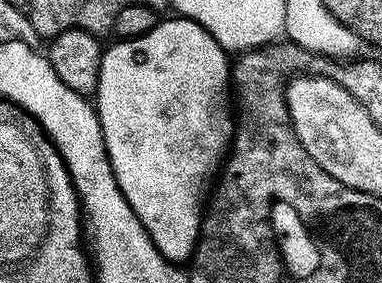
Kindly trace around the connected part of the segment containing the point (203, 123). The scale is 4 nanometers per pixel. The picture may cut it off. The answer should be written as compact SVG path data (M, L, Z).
M172 17L166 22L165 19L158 21L157 26L151 28L151 32L147 32L143 36L114 41L114 46L110 50L108 47L102 53L99 84L95 95L95 109L97 118L101 122L101 131L105 137L105 147L109 153L109 163L113 169L113 175L127 200L127 204L131 204L135 216L149 233L149 239L153 241L158 252L171 263L185 264L192 259L193 251L197 249L197 240L201 237L203 203L207 198L205 185L209 181L210 185L214 181L215 175L222 169L227 158L227 151L233 141L235 114L231 109L231 58L225 55L224 48L217 43L220 41L205 31L197 22L192 22L190 18Z

